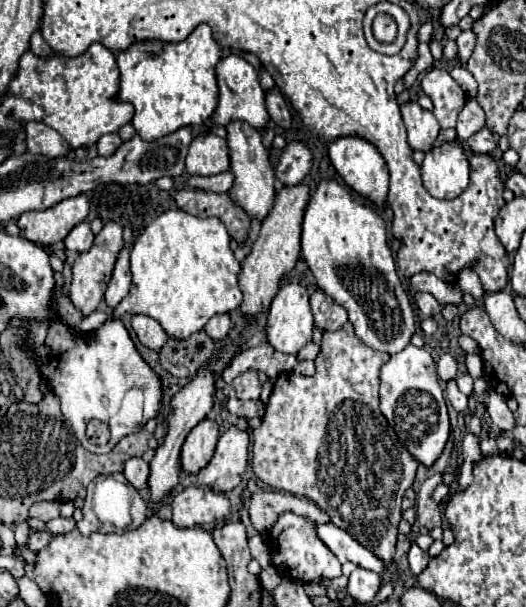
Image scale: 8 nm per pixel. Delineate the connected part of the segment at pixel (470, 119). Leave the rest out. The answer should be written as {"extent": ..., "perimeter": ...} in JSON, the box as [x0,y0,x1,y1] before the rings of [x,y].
{"extent":[455,98,485,142],"perimeter":[[[469,98],[463,112],[459,114],[459,120],[457,120],[457,126],[455,126],[457,140],[465,142],[471,134],[479,132],[483,126],[485,126],[485,112],[475,98]]]}

